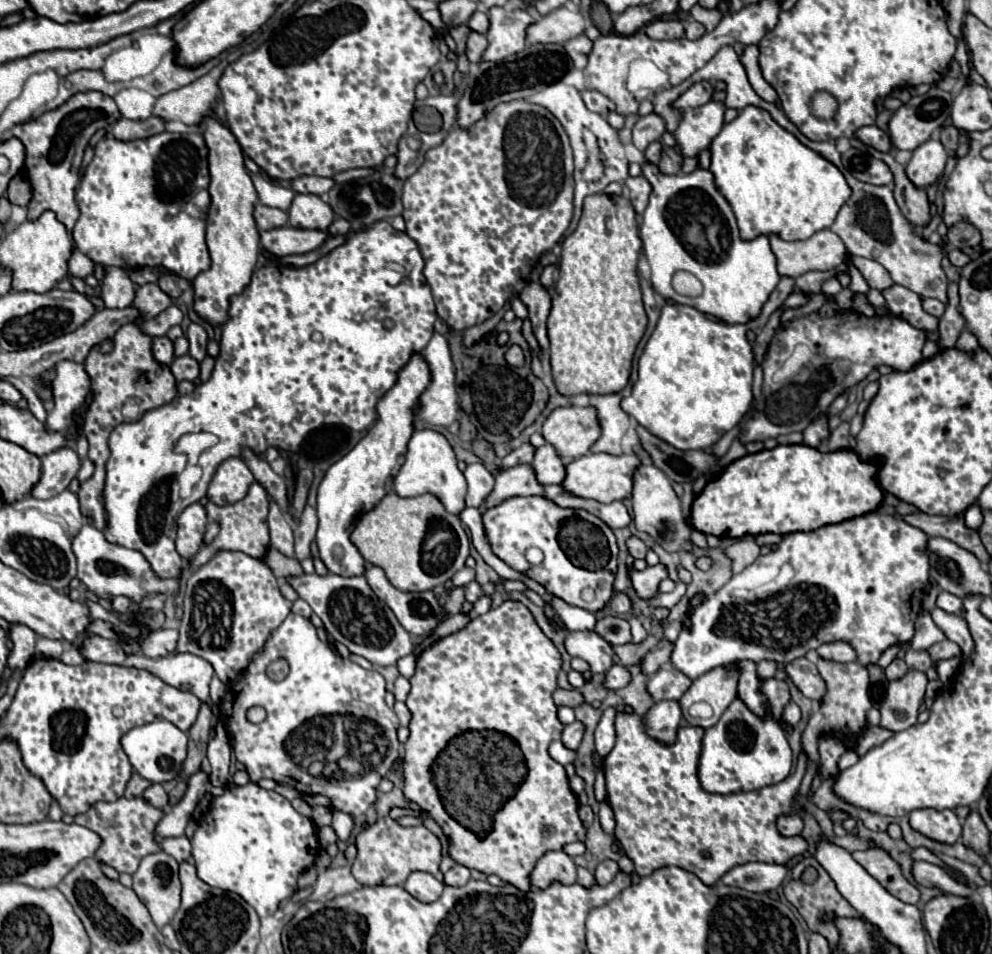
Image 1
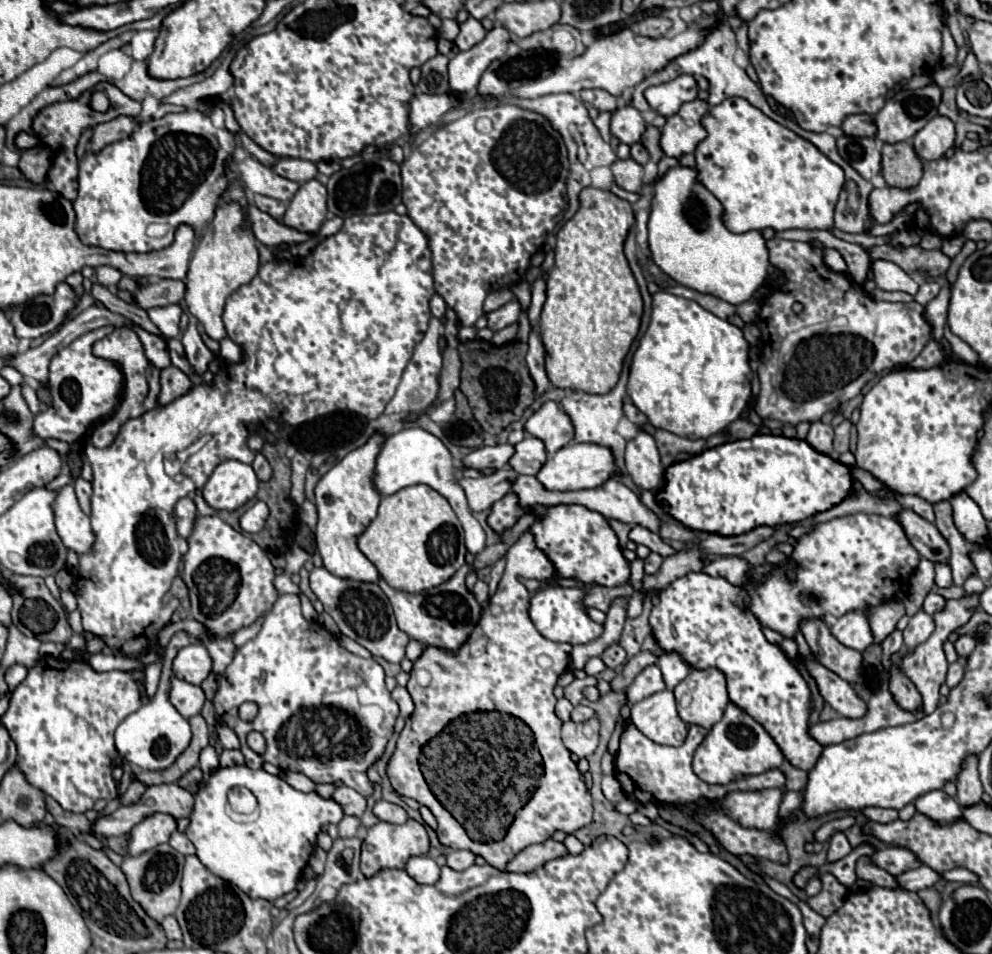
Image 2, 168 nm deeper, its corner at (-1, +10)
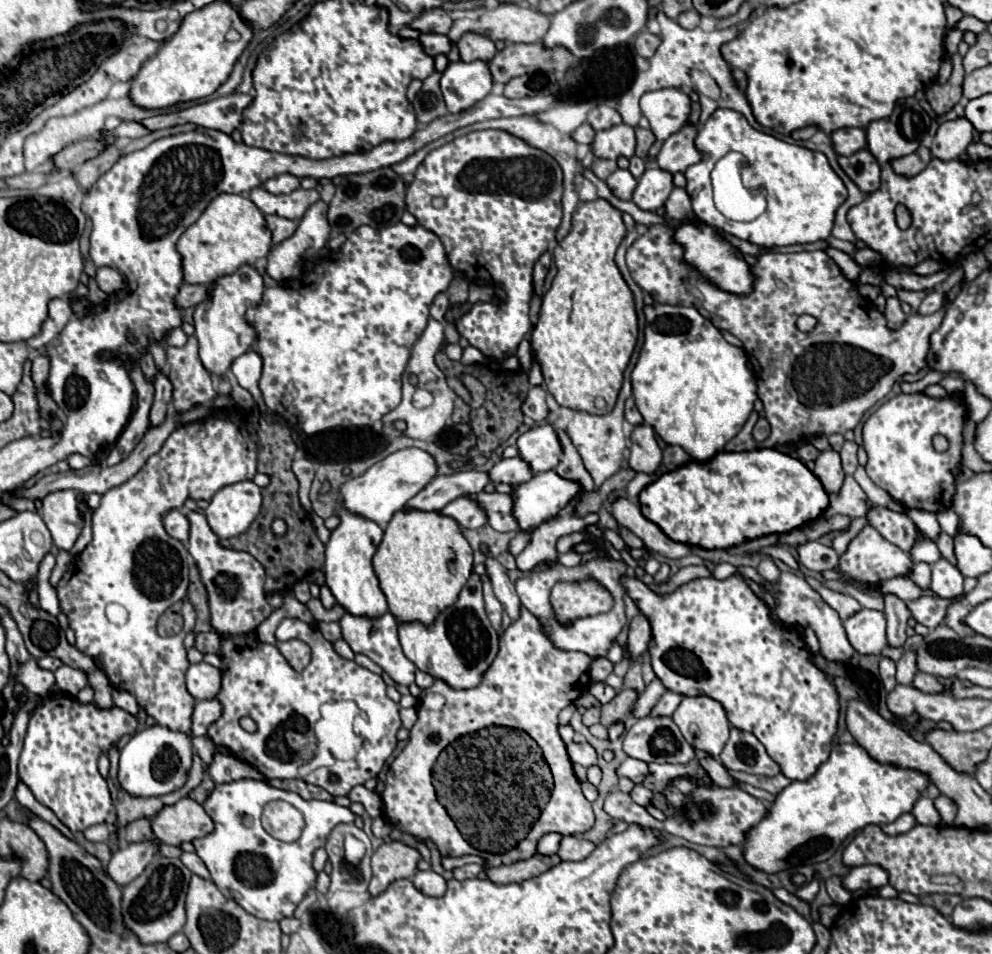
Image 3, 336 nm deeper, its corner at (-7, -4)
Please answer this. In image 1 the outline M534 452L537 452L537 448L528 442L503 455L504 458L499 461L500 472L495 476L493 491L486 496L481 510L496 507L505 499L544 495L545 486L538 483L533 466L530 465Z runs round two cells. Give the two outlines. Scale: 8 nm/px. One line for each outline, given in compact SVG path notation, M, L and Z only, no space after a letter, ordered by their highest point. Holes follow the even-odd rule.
M530 442L523 443L514 451L503 455L504 458L499 461L499 470L508 470L509 467L514 467L520 463L531 464L534 459L534 452L537 452L537 448Z
M520 463L508 470L500 470L495 476L493 491L486 496L485 504L481 510L496 507L505 499L518 496L540 496L544 495L545 486L538 483L537 475L534 474L533 466L528 463Z

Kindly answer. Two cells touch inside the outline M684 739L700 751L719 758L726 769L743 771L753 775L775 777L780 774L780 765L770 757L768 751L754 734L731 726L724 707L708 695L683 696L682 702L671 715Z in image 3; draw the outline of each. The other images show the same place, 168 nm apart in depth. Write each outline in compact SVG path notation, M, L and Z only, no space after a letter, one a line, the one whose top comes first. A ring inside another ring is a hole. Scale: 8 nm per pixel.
M708 695L683 696L671 717L694 749L719 758L731 729L726 710L719 701Z
M731 726L729 739L722 748L719 760L730 771L743 771L753 775L775 777L780 774L780 765L754 734Z

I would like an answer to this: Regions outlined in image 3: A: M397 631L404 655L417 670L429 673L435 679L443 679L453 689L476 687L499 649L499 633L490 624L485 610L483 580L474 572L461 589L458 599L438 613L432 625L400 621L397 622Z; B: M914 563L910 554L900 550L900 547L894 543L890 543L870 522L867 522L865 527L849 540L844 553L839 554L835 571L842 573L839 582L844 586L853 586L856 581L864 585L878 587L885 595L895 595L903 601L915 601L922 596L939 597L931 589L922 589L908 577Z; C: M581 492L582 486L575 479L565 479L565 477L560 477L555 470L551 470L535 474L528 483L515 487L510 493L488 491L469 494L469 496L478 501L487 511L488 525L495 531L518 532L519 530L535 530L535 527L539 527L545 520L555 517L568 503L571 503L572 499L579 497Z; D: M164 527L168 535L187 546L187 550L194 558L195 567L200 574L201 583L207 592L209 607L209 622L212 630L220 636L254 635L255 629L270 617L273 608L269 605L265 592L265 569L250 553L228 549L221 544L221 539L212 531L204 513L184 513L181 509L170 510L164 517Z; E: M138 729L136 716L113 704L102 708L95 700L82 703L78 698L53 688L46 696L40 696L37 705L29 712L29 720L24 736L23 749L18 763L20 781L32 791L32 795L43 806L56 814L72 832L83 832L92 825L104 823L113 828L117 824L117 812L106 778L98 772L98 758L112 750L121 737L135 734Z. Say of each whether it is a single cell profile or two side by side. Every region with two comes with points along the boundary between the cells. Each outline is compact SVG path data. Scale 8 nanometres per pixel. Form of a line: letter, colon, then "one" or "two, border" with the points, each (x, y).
A: one
B: two, border (907, 576), (887, 578), (882, 580), (878, 586)
C: two, border (513, 492), (513, 514), (519, 529)
D: two, border (187, 514), (189, 530), (186, 545)
E: one

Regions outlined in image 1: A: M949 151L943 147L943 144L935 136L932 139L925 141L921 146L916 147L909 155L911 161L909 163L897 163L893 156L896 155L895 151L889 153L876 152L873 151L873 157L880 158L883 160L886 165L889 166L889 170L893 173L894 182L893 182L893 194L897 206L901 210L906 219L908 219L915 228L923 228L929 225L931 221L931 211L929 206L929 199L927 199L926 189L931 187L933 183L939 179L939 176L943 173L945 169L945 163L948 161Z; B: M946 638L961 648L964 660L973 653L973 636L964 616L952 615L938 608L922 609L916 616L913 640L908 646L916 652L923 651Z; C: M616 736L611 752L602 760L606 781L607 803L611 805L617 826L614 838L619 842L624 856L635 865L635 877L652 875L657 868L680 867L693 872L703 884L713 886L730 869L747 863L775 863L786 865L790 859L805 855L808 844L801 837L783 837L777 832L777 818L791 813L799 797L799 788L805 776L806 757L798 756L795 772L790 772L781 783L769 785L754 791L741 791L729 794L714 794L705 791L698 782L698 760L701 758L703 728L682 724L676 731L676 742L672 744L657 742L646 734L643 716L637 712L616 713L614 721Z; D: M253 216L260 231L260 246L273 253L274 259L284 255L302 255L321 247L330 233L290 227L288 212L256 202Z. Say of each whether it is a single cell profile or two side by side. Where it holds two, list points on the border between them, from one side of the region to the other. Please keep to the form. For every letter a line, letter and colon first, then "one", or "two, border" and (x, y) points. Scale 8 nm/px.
A: two, border (905, 163), (904, 172), (908, 180), (914, 186), (924, 190)
B: two, border (930, 610), (932, 621), (946, 637)
C: one
D: two, border (287, 225), (273, 228), (260, 231)

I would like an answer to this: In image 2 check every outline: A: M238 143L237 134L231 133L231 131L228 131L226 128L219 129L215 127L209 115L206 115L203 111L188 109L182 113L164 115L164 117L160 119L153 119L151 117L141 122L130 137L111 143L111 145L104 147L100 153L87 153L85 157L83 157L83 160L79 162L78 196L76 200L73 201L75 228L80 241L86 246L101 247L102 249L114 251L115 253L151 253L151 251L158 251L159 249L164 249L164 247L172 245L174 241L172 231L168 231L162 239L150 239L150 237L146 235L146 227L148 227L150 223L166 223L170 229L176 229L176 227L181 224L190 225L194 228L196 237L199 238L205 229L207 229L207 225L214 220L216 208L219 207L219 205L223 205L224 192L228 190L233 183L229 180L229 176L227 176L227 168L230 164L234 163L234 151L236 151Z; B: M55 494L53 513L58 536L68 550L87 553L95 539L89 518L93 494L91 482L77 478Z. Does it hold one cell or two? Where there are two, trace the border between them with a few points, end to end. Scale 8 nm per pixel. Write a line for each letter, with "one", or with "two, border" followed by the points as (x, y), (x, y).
A: one
B: two, border (73, 482), (75, 497), (79, 507), (88, 516)

